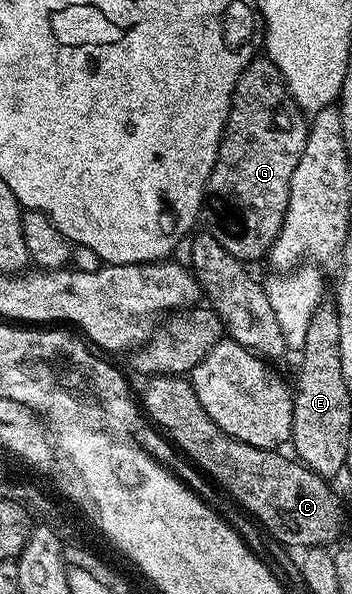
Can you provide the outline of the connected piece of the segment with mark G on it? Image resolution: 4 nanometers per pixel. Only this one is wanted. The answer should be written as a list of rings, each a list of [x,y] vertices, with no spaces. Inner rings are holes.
[[[267,56],[253,57],[232,95],[228,124],[206,190],[206,205],[212,208],[210,231],[238,260],[251,263],[255,257],[263,258],[280,234],[290,199],[290,179],[302,159],[309,124],[288,94],[278,67]]]

